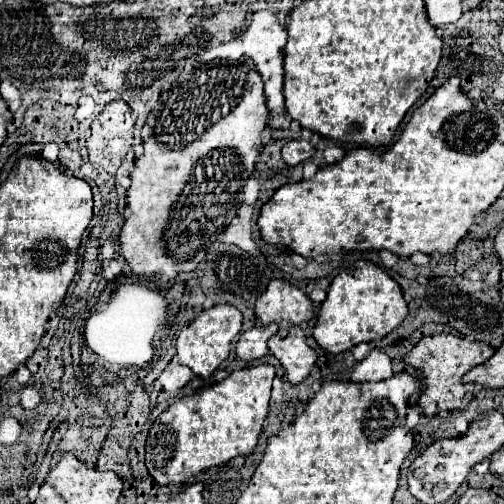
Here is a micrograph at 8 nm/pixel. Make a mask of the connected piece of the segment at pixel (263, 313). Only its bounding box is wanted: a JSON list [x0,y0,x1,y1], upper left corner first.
[254,280,314,336]

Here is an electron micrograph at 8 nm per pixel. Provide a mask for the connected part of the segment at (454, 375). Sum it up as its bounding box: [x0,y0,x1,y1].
[404,334,494,416]

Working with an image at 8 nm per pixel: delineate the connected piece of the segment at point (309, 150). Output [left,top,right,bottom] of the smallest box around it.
[282,140,314,166]

